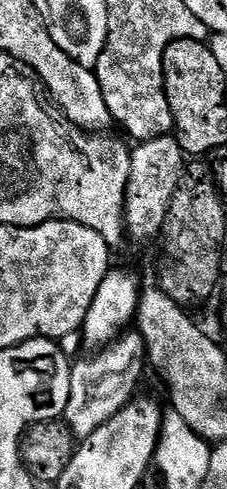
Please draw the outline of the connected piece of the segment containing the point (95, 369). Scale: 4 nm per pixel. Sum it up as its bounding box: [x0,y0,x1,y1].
[62,330,146,440]

